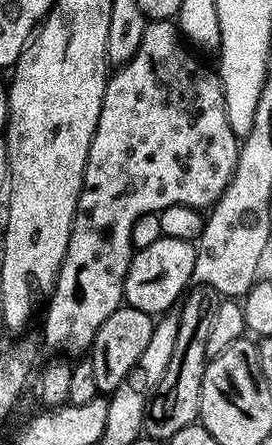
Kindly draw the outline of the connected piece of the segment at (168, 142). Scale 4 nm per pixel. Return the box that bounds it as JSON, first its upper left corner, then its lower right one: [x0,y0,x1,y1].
[43,19,239,357]

